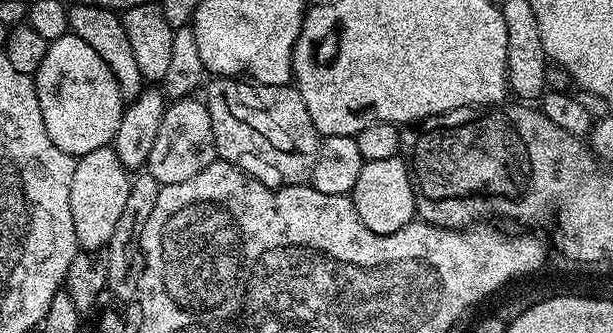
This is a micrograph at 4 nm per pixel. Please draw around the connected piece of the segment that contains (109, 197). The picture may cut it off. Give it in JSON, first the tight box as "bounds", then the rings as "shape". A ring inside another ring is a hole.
{"bounds":[71,145,130,251],"shape":[[[107,145],[99,151],[87,151],[87,155],[77,158],[75,175],[71,175],[71,223],[75,223],[75,239],[85,251],[101,251],[108,246],[115,227],[119,224],[119,215],[127,203],[130,170],[119,163],[119,155]]]}

